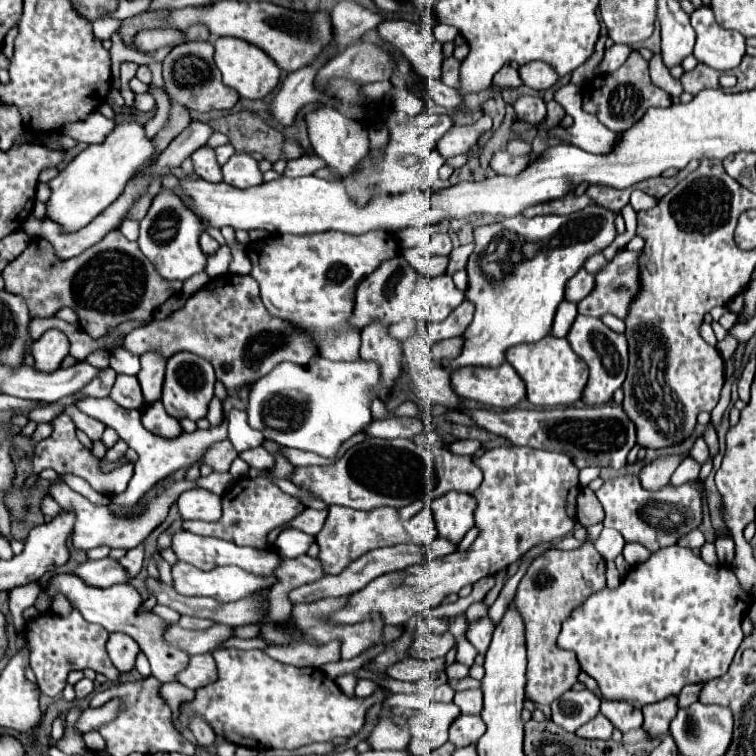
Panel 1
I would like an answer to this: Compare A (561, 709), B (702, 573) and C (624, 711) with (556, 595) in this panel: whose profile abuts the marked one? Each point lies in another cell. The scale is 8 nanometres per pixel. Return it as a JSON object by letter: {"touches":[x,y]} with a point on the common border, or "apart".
{"A":{"touches":[559,696]},"B":{"touches":[564,621]},"C":"apart"}

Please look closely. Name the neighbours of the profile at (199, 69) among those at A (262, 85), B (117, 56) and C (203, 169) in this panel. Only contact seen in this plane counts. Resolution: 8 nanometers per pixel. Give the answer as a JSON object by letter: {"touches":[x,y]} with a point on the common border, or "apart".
{"A":{"touches":[221,72]},"B":{"touches":[162,76]},"C":"apart"}

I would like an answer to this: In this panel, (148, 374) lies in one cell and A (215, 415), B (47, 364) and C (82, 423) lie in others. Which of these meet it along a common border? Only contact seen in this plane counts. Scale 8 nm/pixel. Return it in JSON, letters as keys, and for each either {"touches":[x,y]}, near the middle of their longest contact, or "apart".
{"A":"apart","B":"apart","C":"apart"}

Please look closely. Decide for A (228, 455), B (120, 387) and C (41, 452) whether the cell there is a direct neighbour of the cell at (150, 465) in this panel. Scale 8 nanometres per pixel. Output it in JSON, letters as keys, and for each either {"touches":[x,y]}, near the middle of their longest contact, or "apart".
{"A":{"touches":[211,446]},"B":{"touches":[122,406]},"C":{"touches":[127,484]}}

